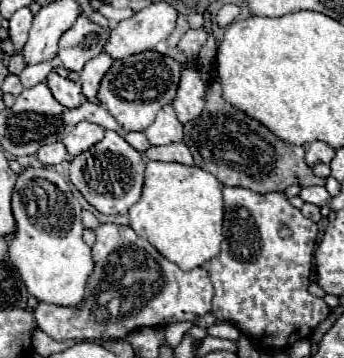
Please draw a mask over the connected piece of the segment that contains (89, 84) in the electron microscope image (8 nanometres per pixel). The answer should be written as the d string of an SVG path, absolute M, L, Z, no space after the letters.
M100 52L96 58L88 60L86 66L84 66L82 72L80 72L82 92L84 92L84 96L86 96L90 102L94 102L94 104L98 104L96 92L98 92L100 80L102 80L102 76L108 72L108 68L112 66L112 62L114 62L114 60L112 60L106 52Z

